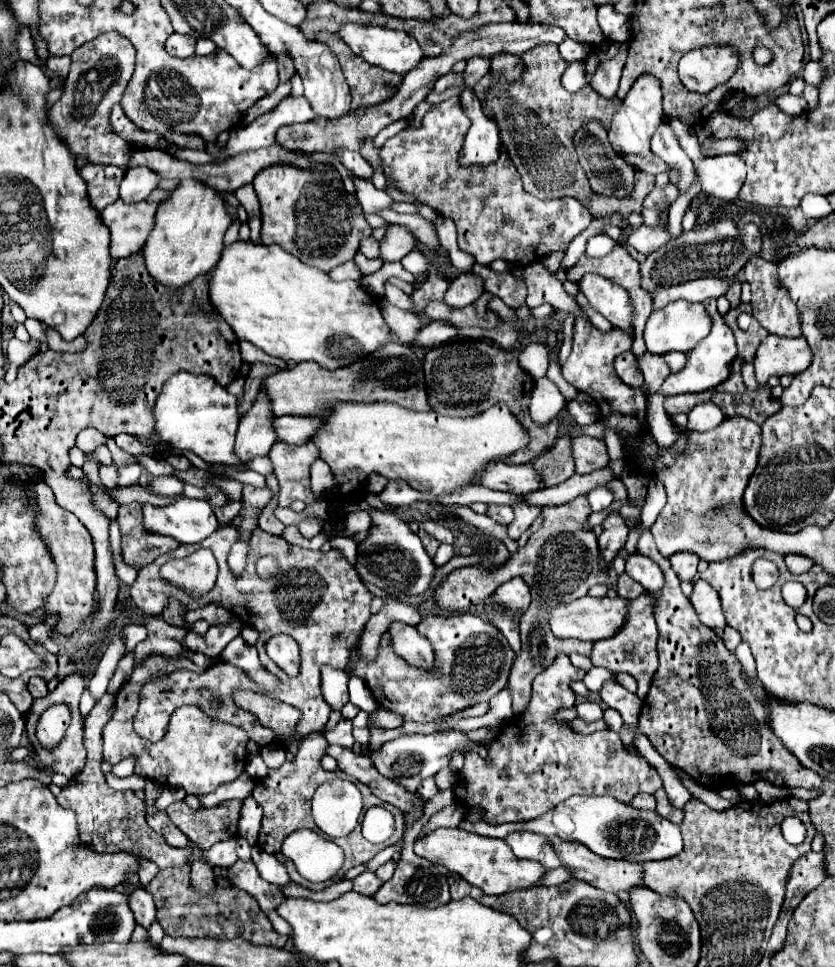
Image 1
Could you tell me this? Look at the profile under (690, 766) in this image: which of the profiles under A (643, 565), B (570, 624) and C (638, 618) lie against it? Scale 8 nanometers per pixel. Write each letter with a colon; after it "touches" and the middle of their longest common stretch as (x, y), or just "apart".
A: touches (658, 567)
B: apart
C: touches (656, 643)

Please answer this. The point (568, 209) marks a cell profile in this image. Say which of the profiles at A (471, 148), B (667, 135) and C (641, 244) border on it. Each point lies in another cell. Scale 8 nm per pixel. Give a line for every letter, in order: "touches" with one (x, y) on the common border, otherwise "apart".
A: touches (464, 138)
B: apart
C: apart

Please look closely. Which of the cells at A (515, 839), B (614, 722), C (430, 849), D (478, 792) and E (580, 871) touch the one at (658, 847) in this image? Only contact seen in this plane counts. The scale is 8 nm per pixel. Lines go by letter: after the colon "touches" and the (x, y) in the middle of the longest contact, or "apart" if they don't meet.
A: touches (528, 831)
B: apart
C: touches (480, 835)
D: touches (555, 807)
E: touches (593, 851)

